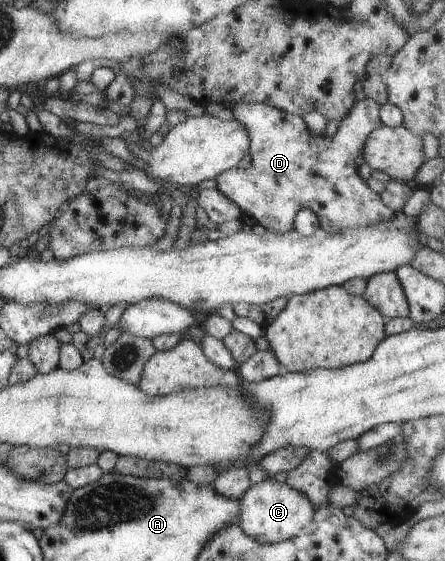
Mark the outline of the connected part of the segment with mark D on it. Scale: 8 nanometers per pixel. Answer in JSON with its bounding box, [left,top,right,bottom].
[214,98,394,234]

